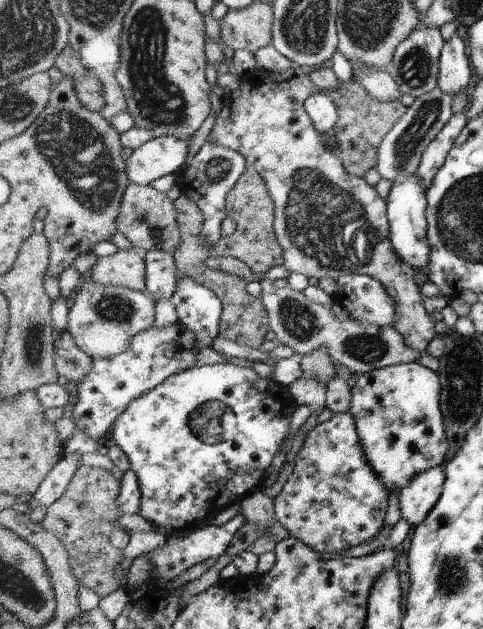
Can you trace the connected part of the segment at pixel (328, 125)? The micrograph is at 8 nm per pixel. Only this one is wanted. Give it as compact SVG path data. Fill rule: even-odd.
M323 91L315 92L305 100L304 108L315 129L322 136L326 149L339 147L333 132L335 123L338 120L338 111L329 96L326 96Z

